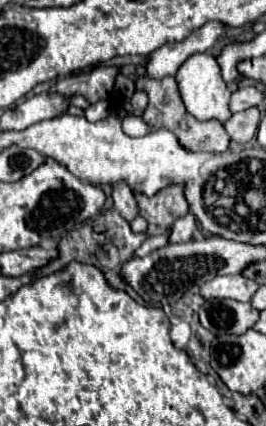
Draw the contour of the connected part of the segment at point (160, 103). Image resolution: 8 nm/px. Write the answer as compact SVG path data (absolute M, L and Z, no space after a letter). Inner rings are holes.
M167 76L163 80L157 80L157 78L139 78L137 80L137 88L145 90L147 96L149 96L149 106L147 106L145 114L143 114L143 120L149 126L171 130L187 150L227 150L229 136L227 136L223 124L217 122L217 120L199 122L191 114L187 114L183 102L181 102L181 96L177 92L177 84L175 84L173 76Z

